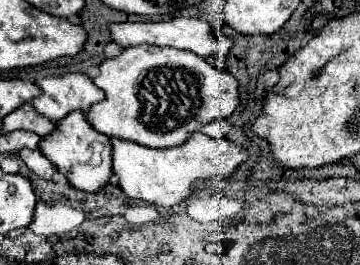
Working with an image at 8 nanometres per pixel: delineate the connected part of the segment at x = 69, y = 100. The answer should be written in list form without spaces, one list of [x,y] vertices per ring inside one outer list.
[[[85,74],[49,76],[37,80],[37,86],[43,88],[43,94],[33,100],[33,108],[51,122],[59,122],[73,110],[87,112],[95,102],[105,98],[105,92]]]

